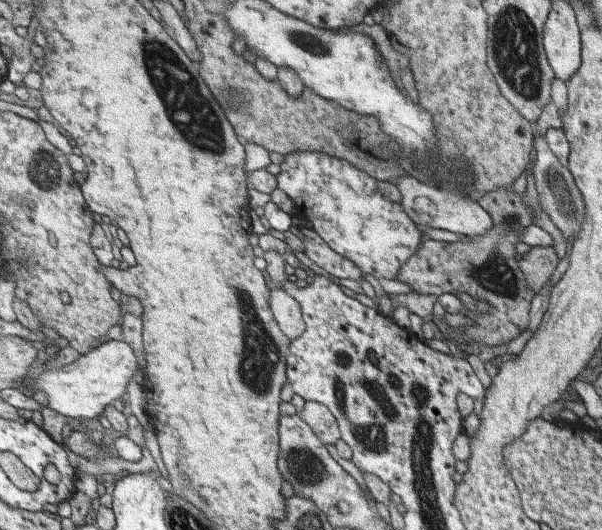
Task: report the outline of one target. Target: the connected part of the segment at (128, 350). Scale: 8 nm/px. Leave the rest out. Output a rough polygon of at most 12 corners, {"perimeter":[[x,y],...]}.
{"perimeter":[[108,340],[18,387],[46,393],[68,421],[124,405],[139,361],[124,340]]}

